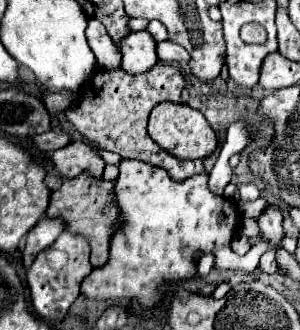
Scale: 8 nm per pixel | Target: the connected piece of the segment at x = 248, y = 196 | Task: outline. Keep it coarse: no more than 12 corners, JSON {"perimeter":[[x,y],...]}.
{"perimeter":[[242,185],[240,201],[248,203],[260,197],[260,189],[254,185]]}

